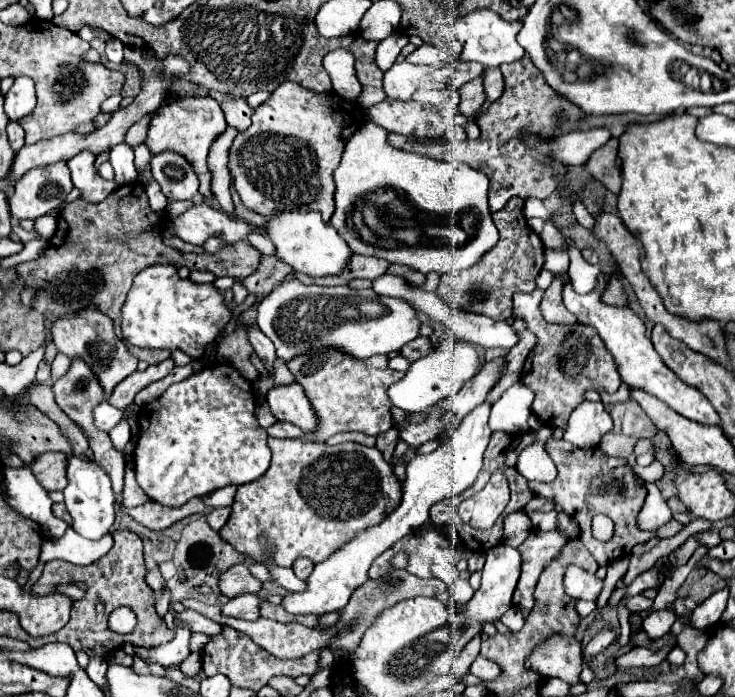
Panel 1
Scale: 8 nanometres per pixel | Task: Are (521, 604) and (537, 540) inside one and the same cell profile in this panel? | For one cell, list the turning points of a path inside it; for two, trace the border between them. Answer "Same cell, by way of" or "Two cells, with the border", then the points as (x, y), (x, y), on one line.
Same cell, by way of (525, 600), (523, 590), (528, 578)

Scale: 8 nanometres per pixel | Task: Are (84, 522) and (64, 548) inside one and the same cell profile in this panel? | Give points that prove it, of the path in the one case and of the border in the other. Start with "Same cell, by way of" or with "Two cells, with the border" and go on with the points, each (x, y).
Two cells, with the border (70, 526), (77, 533), (80, 533), (80, 536), (83, 536), (85, 539), (88, 540), (101, 540), (105, 535), (111, 533)

